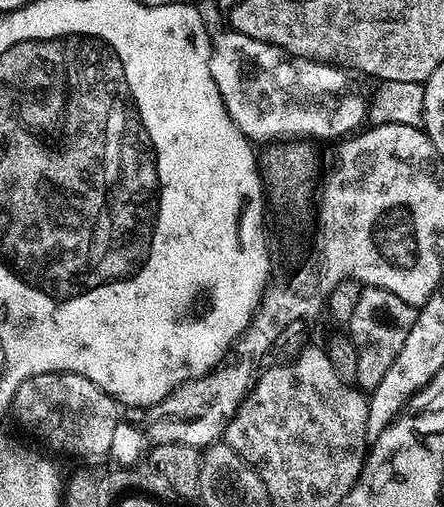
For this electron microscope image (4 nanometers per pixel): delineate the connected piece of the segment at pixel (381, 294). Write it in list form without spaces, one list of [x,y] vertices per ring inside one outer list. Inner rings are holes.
[[[363,287],[360,302],[356,302],[356,310],[352,310],[352,318],[348,321],[348,339],[356,350],[356,384],[361,391],[369,394],[384,382],[388,366],[396,362],[396,354],[404,347],[404,338],[408,338],[408,330],[412,330],[417,317],[418,308],[404,302],[404,298],[396,298],[396,294],[383,288]]]

